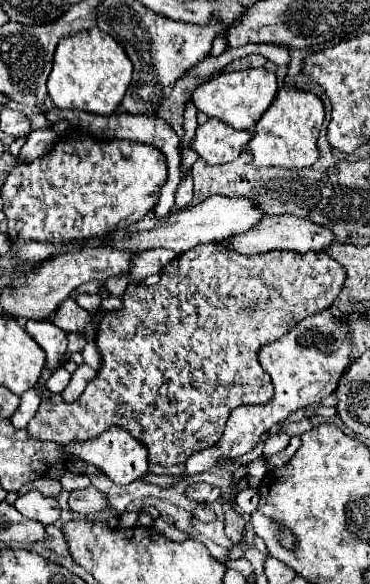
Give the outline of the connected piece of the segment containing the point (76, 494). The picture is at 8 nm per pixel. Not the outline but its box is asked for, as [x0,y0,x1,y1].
[69,486,107,516]

